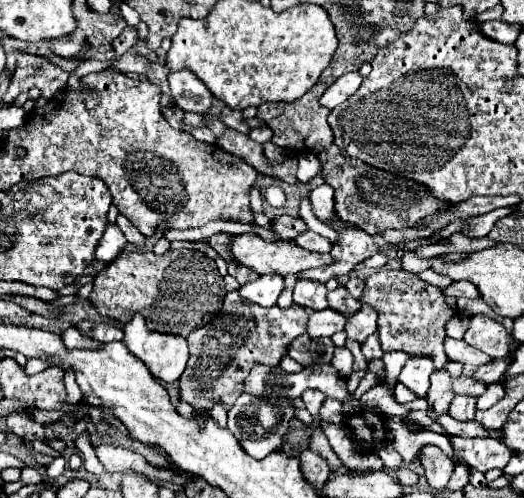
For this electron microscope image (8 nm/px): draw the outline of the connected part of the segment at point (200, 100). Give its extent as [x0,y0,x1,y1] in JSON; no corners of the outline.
[168,71,212,115]

